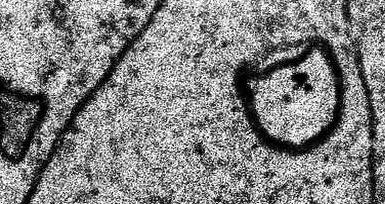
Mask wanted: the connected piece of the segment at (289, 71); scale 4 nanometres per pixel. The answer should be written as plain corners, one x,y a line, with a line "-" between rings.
308,48
295,62
286,62
268,70
262,78
262,126
278,140
292,144
322,144
342,110
342,83
334,66
331,51
326,48

